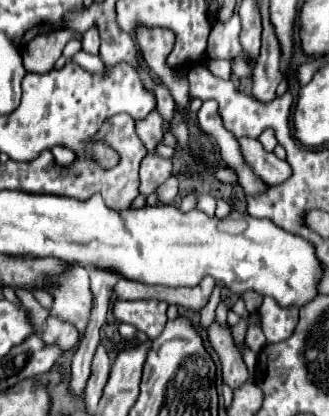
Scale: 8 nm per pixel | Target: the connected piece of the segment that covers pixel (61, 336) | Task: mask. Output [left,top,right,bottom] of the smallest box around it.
[41,316,77,352]

